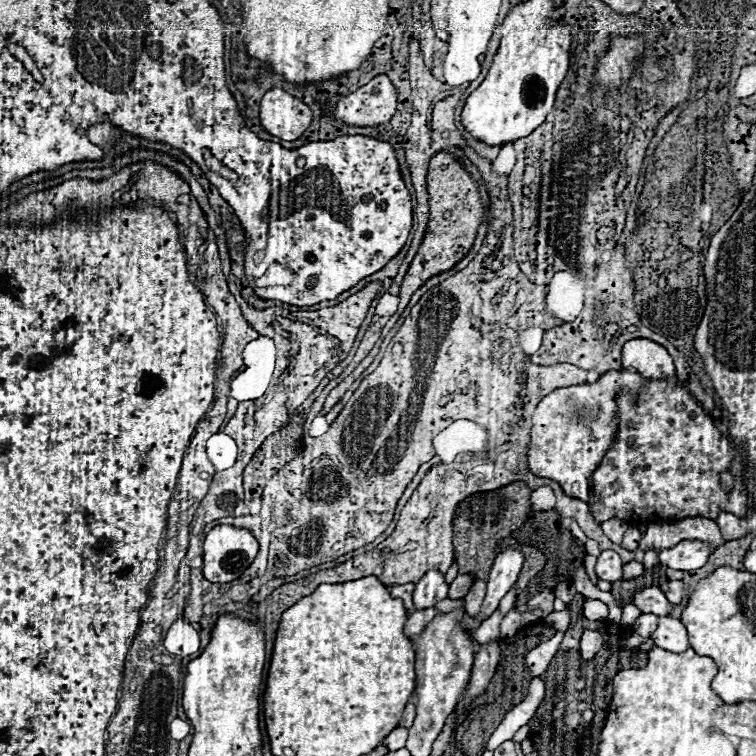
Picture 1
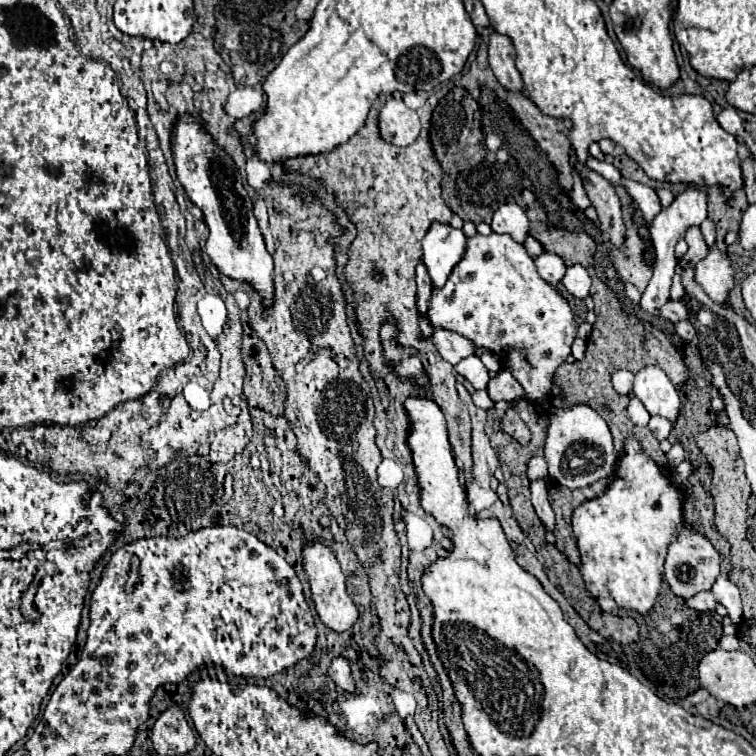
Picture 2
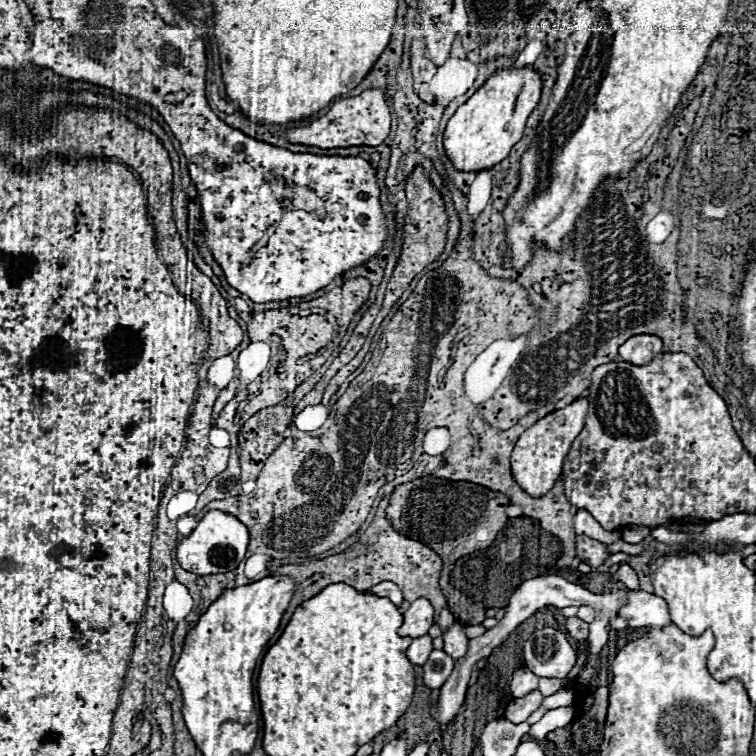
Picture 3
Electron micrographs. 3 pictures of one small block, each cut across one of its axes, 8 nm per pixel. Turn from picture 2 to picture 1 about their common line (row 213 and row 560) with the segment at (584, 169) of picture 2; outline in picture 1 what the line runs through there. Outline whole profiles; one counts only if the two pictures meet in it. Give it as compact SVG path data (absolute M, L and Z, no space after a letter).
M602 550L596 562L596 574L602 580L616 582L622 580L622 560L614 550Z

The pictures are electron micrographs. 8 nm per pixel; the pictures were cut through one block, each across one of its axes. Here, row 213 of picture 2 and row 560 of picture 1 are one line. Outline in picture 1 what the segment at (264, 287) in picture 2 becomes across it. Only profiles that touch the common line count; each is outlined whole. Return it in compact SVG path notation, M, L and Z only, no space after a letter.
M214 526L204 540L202 574L210 582L232 582L246 572L256 554L258 540L246 528Z

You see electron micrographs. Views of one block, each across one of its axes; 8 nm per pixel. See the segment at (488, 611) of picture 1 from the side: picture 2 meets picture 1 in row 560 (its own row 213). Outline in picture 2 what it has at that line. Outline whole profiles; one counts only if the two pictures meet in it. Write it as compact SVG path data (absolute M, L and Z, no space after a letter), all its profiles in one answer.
M506 202L502 204L490 222L492 230L498 234L508 234L516 242L524 242L528 234L528 218L522 212L522 208L516 202Z

